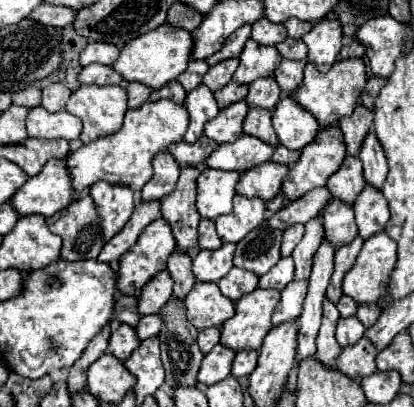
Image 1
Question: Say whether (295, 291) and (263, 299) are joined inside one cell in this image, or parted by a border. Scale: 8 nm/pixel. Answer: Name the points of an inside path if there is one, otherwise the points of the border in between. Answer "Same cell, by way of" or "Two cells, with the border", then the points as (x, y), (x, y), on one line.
Two cells, with the border (273, 326), (272, 316), (275, 314), (276, 308), (278, 307), (281, 298), (281, 291)

